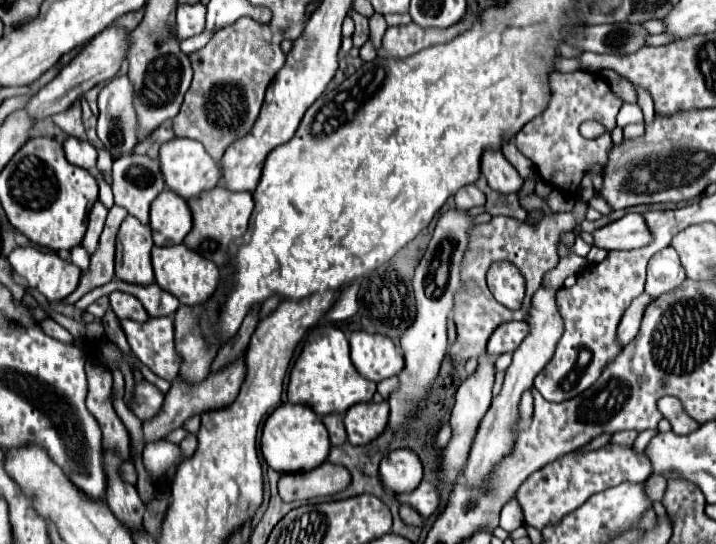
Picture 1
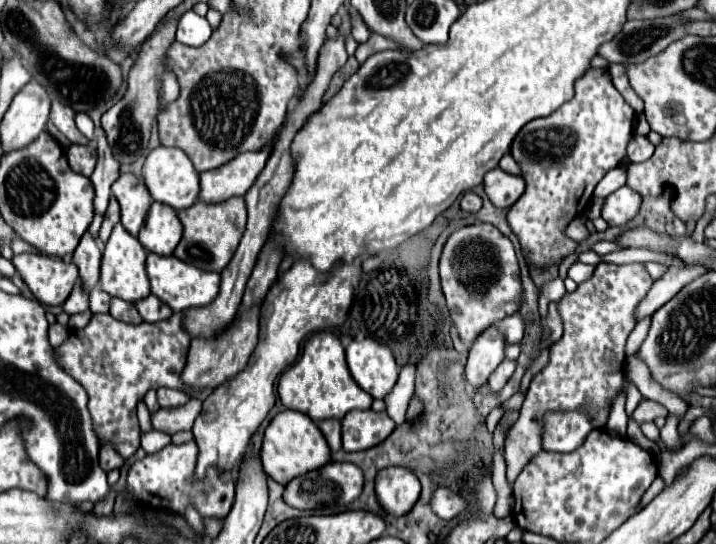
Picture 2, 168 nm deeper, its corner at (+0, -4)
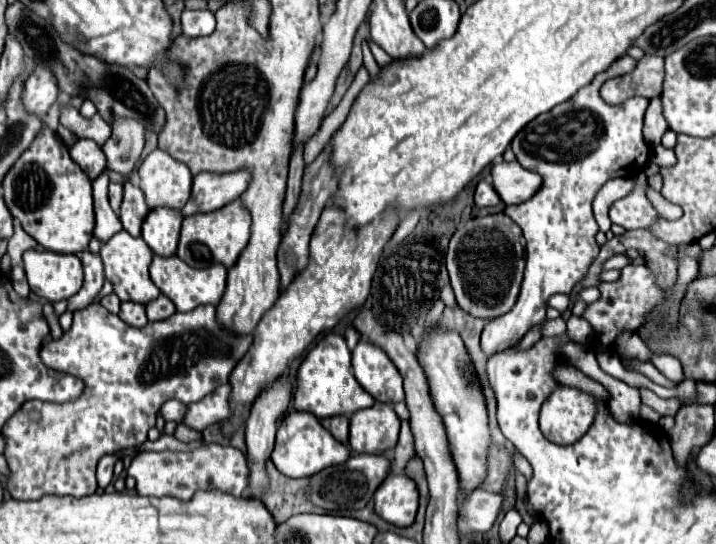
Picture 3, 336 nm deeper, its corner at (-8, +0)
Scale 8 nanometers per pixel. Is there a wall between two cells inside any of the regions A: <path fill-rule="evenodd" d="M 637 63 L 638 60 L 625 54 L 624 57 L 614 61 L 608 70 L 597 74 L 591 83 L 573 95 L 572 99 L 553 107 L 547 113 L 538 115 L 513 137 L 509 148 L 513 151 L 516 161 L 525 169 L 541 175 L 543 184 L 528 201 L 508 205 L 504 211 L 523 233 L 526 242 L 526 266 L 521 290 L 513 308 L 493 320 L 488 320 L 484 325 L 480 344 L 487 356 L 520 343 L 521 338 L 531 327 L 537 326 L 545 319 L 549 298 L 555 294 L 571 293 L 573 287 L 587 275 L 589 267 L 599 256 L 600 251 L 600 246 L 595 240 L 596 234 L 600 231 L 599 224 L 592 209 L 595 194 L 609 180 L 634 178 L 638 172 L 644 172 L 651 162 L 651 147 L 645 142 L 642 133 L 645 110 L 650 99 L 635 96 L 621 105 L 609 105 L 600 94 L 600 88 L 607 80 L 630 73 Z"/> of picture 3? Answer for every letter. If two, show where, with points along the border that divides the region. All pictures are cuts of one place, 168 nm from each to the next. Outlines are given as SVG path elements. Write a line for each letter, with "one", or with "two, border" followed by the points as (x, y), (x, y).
A: one

